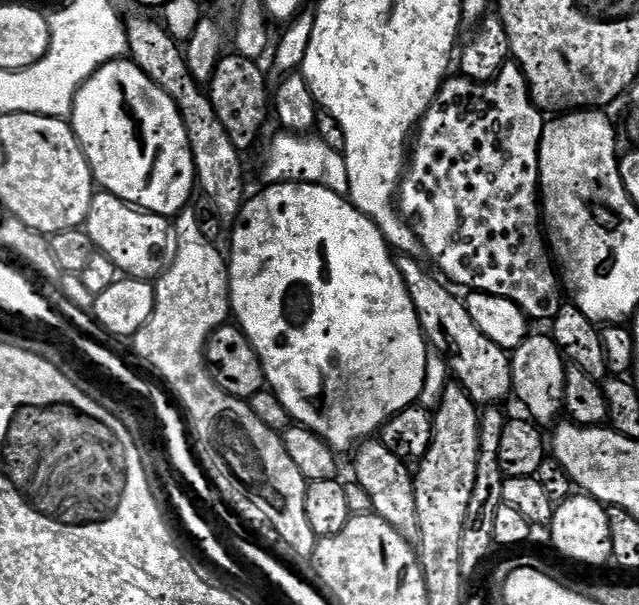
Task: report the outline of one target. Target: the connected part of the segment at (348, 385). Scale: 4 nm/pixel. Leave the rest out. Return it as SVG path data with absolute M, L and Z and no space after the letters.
M283 181L280 185L270 185L261 188L261 190L261 193L258 194L257 197L249 196L247 200L245 200L244 205L240 209L240 216L235 218L233 224L236 226L232 229L232 254L229 252L226 257L228 262L228 299L230 302L231 316L234 318L235 324L239 325L240 330L242 330L250 339L250 343L254 347L254 351L258 355L258 359L264 368L264 380L267 388L271 389L273 393L278 395L282 407L285 408L286 412L291 417L291 420L295 422L297 426L304 426L310 432L316 433L317 436L329 446L329 448L335 451L348 449L353 444L351 447L352 449L357 443L363 442L365 439L379 434L380 428L382 428L382 426L386 424L395 413L419 402L422 383L426 379L426 363L428 362L430 346L425 338L424 332L422 331L422 327L420 326L420 320L416 314L416 308L410 299L410 291L406 287L404 276L400 274L400 266L397 258L394 256L393 250L388 244L388 240L384 238L382 231L378 231L378 227L371 221L371 219L366 215L362 215L362 211L356 209L355 205L348 200L345 194L335 193L321 185L307 185L306 183L298 183L297 181Z

